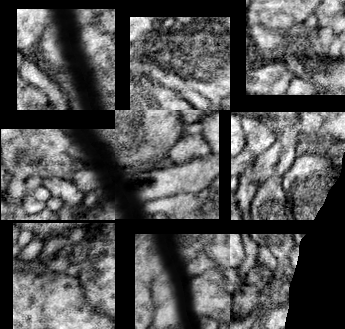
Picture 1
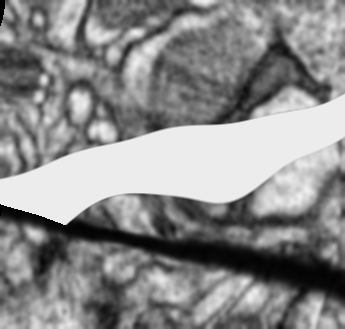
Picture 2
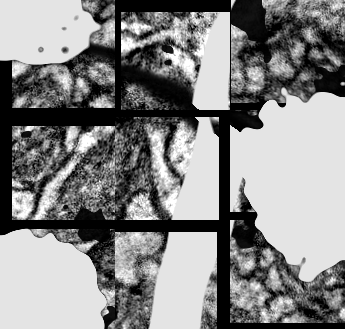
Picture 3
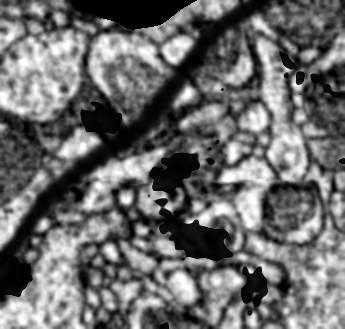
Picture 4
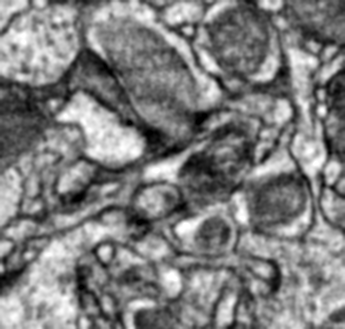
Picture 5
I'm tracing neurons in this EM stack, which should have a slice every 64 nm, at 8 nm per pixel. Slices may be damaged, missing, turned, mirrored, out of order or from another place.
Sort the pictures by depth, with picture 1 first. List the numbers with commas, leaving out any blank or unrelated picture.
1, 2, 3, 4, 5

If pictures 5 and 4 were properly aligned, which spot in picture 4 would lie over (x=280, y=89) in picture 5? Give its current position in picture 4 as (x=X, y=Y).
(x=255, y=92)

